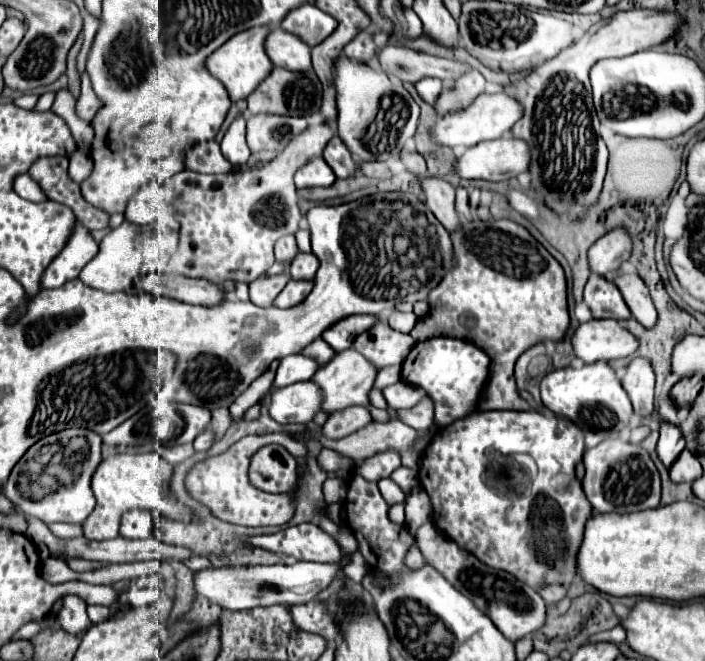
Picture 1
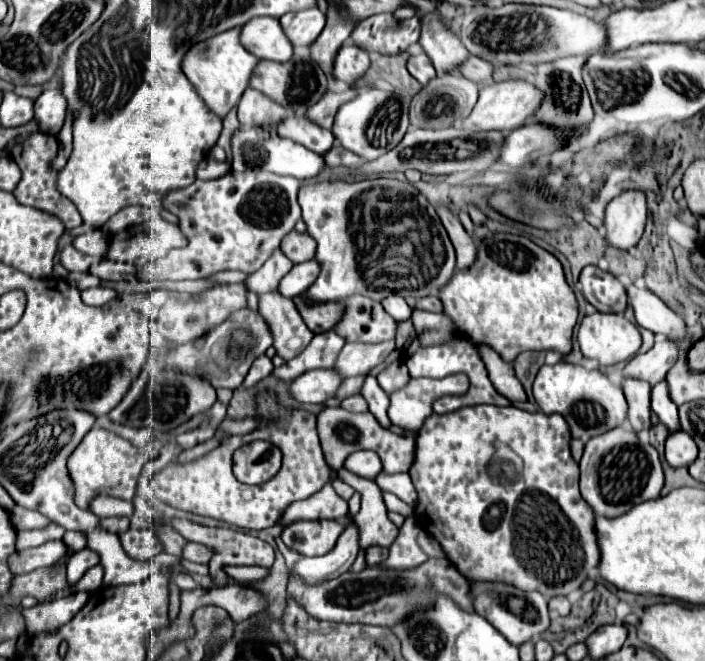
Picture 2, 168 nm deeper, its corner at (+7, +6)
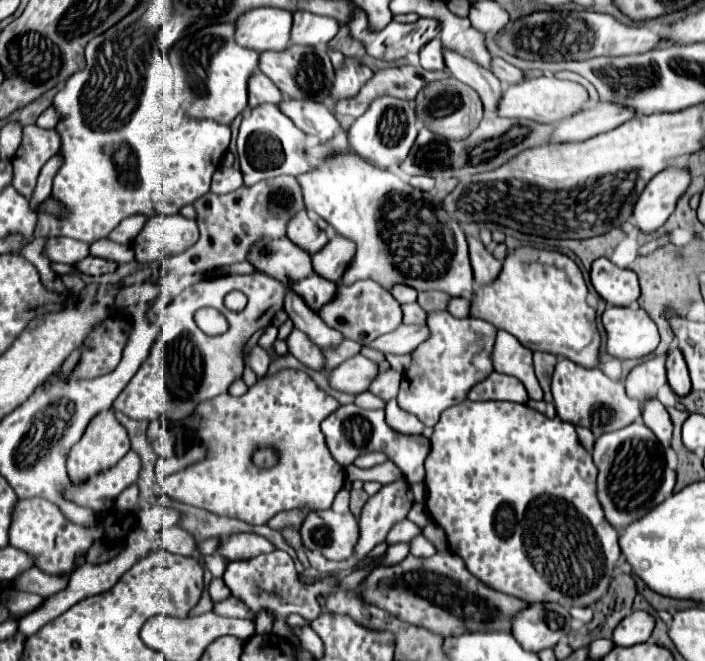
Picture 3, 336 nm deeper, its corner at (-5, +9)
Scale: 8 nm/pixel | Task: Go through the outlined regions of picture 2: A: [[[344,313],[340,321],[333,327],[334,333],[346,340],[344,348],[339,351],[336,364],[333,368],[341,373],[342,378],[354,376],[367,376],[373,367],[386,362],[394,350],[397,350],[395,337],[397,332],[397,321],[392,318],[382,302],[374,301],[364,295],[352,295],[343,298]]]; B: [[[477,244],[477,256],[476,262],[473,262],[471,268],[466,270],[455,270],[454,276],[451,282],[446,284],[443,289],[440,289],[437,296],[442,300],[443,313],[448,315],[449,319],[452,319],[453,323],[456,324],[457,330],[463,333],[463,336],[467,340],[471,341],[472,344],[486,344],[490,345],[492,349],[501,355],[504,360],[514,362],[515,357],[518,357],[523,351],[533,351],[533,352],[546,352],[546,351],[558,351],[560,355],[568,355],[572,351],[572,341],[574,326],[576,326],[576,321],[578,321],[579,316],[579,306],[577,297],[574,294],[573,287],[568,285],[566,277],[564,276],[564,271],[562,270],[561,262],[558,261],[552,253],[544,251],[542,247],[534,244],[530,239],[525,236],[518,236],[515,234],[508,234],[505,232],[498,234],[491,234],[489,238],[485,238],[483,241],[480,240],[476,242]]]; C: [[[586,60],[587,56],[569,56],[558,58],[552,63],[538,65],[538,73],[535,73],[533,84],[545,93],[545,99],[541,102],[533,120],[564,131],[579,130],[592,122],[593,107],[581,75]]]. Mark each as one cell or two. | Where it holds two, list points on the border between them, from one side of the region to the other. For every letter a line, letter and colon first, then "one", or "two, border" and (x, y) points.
A: two, border (394, 340), (370, 342), (346, 342)
B: one
C: one

